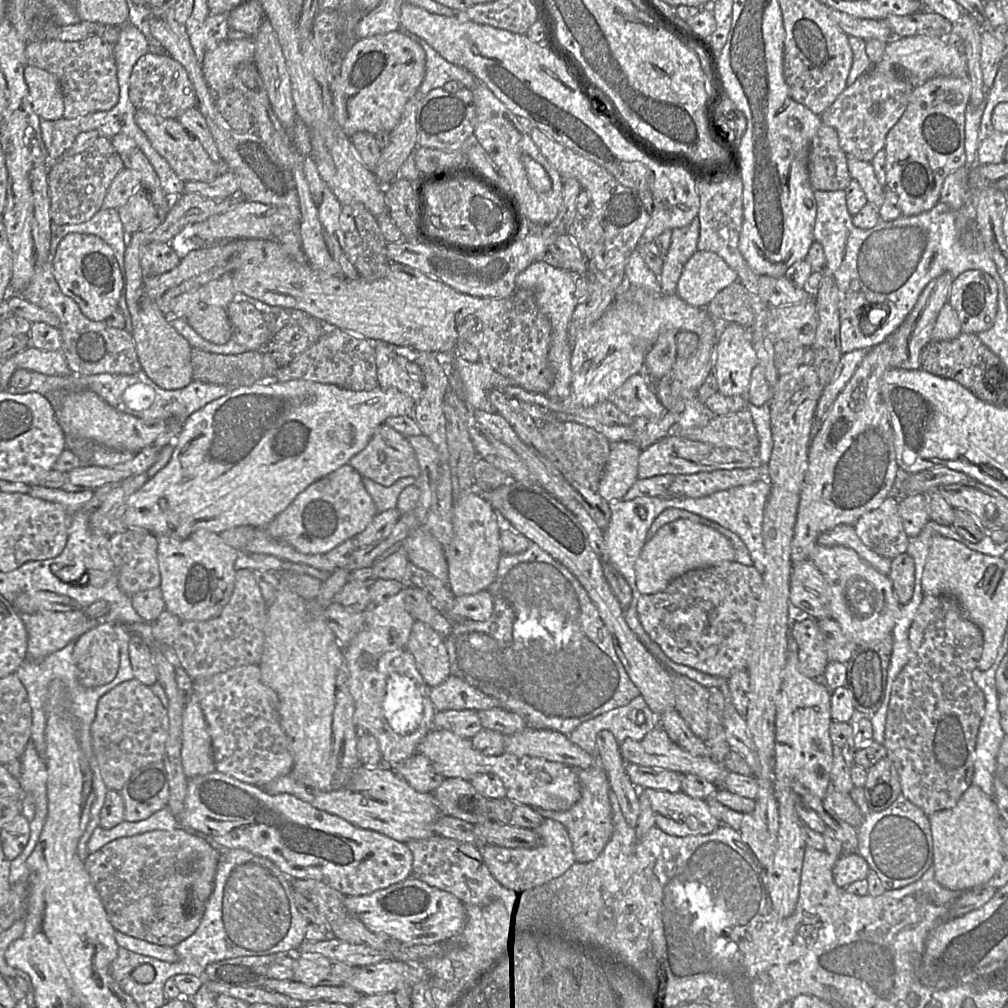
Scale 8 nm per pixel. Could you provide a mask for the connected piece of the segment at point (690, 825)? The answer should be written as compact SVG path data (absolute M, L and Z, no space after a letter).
M639 788L640 806L642 796L650 802L655 816L655 826L667 834L705 835L723 825L711 814L704 799L692 798L681 791Z

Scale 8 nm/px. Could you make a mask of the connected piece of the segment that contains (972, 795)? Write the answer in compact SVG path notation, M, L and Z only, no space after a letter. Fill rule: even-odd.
M971 785L957 804L929 816L933 840L935 879L943 887L967 891L983 886L1004 863L997 822L999 811L993 799L978 786Z

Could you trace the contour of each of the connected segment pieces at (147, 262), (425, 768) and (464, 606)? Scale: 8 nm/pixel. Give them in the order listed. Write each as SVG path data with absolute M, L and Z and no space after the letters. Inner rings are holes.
M169 242L147 244L140 252L140 267L144 282L171 271L180 260Z
M414 753L393 769L413 789L421 793L432 793L445 779L421 753Z
M488 590L454 597L448 615L454 619L486 621L493 612L493 598Z

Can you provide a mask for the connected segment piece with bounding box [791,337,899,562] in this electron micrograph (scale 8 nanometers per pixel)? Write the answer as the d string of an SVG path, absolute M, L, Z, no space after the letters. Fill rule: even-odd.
M889 337L867 351L809 447L808 468L791 546L793 562L809 560L822 533L840 524L853 526L863 514L878 508L894 491L899 467L892 427L880 396L880 380L891 368L892 353Z

